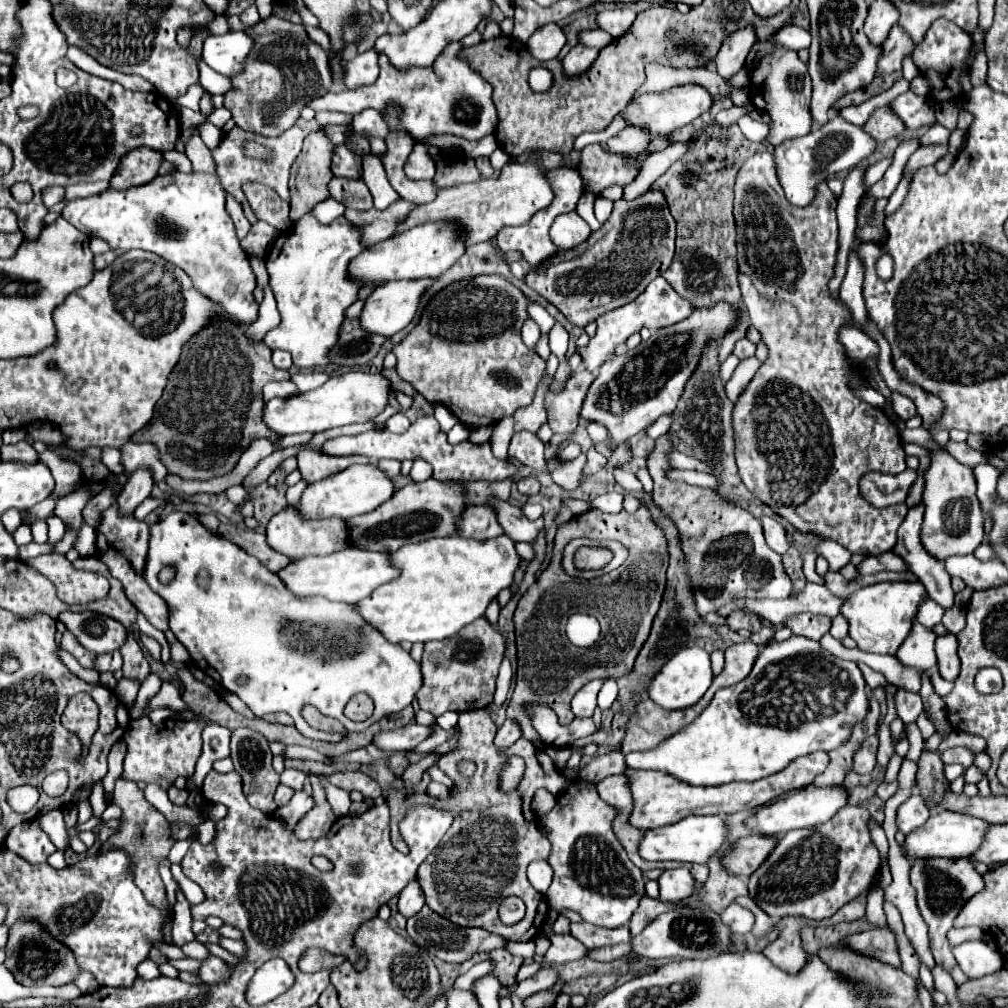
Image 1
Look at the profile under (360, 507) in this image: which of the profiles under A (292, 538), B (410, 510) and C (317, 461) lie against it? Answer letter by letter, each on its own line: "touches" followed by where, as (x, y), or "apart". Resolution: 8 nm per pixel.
A: touches (314, 519)
B: touches (372, 509)
C: touches (339, 470)

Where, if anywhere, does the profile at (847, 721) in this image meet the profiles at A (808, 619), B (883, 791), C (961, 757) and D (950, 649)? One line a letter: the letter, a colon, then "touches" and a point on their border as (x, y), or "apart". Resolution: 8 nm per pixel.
A: touches (806, 636)
B: apart
C: apart
D: apart

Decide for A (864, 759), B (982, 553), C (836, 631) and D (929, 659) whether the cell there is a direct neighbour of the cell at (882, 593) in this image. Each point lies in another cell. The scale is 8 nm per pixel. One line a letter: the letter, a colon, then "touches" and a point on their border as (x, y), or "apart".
A: apart
B: apart
C: touches (848, 622)
D: touches (906, 637)

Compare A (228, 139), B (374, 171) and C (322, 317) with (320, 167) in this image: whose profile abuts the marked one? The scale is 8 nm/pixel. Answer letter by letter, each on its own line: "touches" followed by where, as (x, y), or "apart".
A: touches (300, 153)
B: apart
C: touches (300, 218)

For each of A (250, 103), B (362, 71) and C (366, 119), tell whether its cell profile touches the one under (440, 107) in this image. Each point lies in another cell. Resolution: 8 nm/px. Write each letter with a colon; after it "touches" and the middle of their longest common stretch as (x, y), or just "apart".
A: touches (318, 98)
B: touches (378, 75)
C: touches (369, 108)

